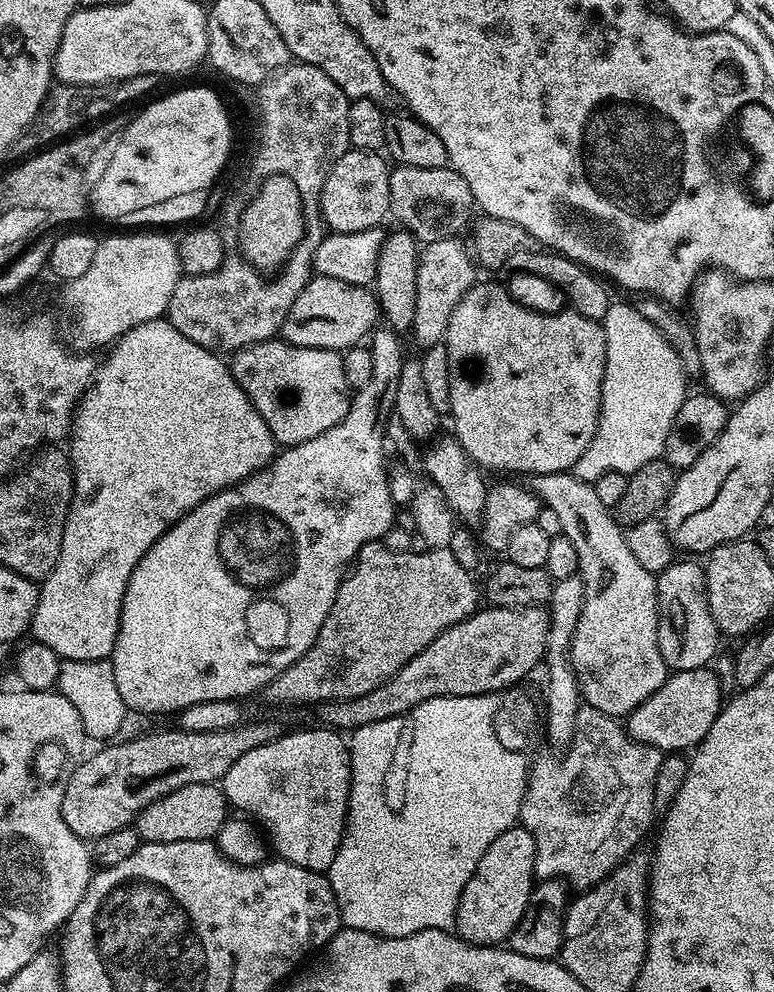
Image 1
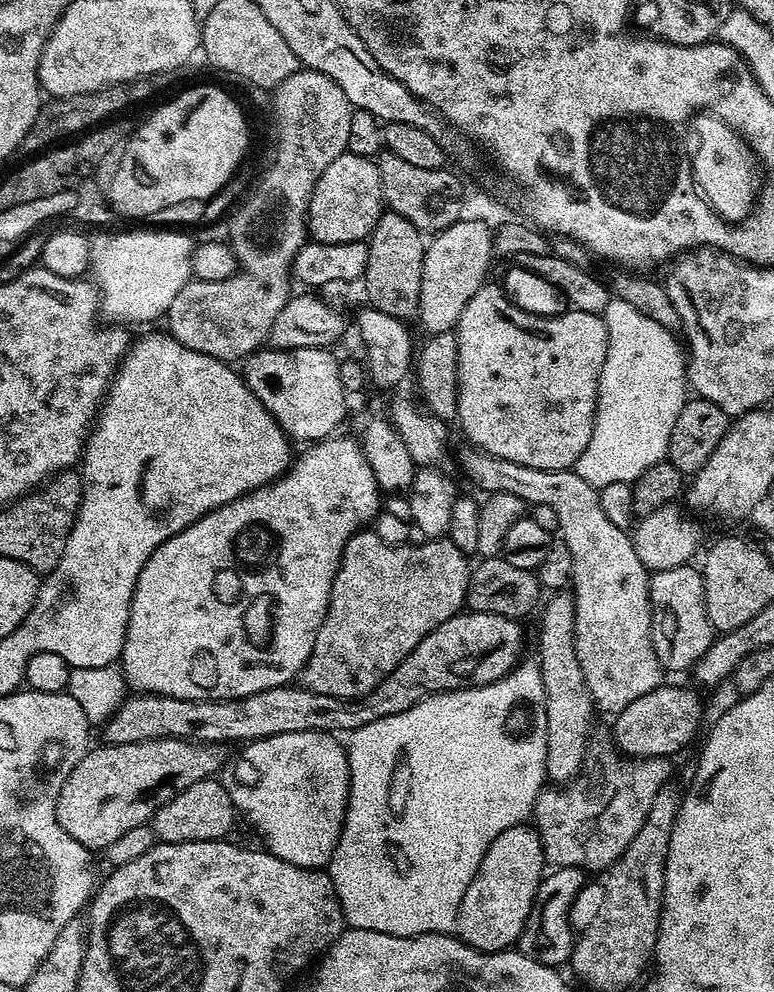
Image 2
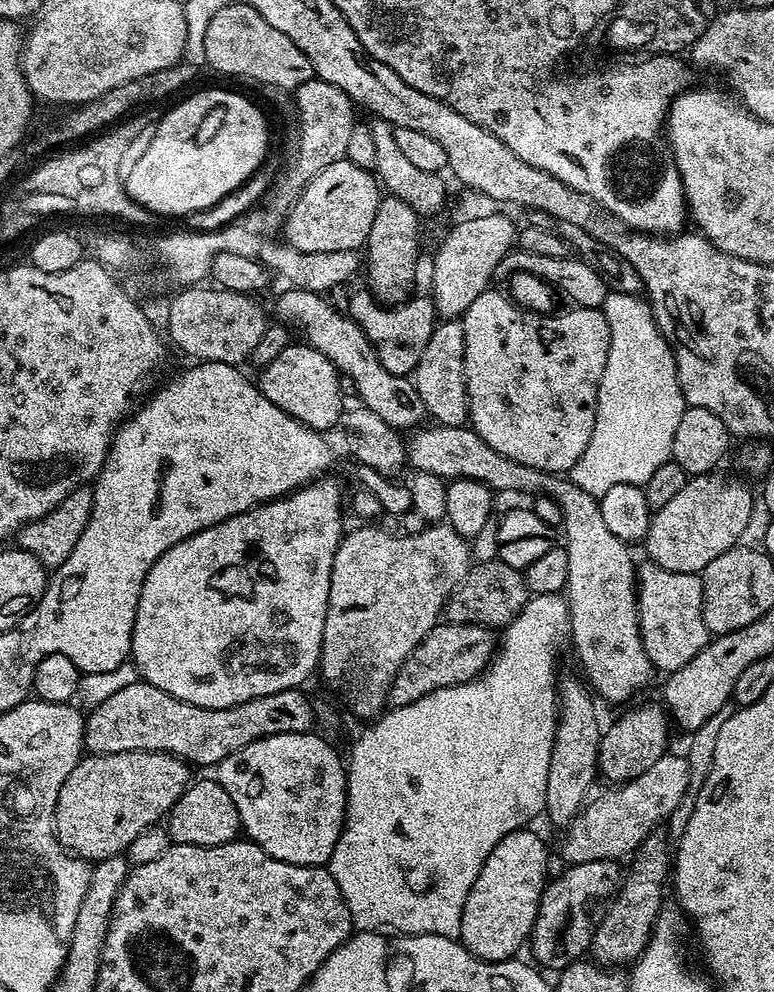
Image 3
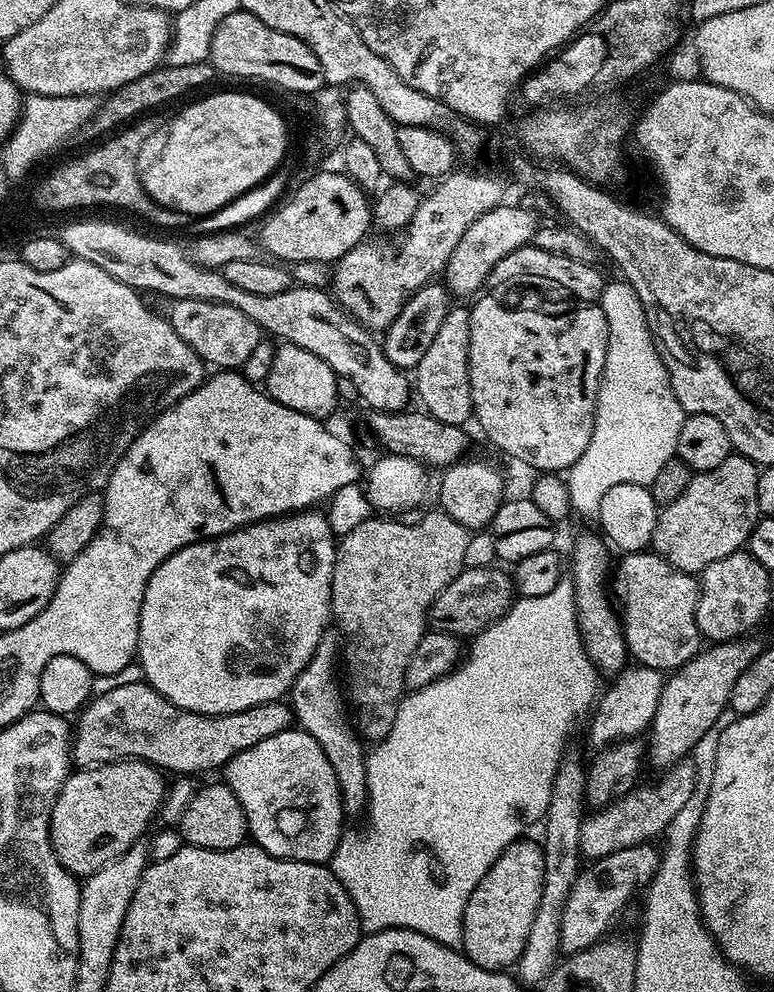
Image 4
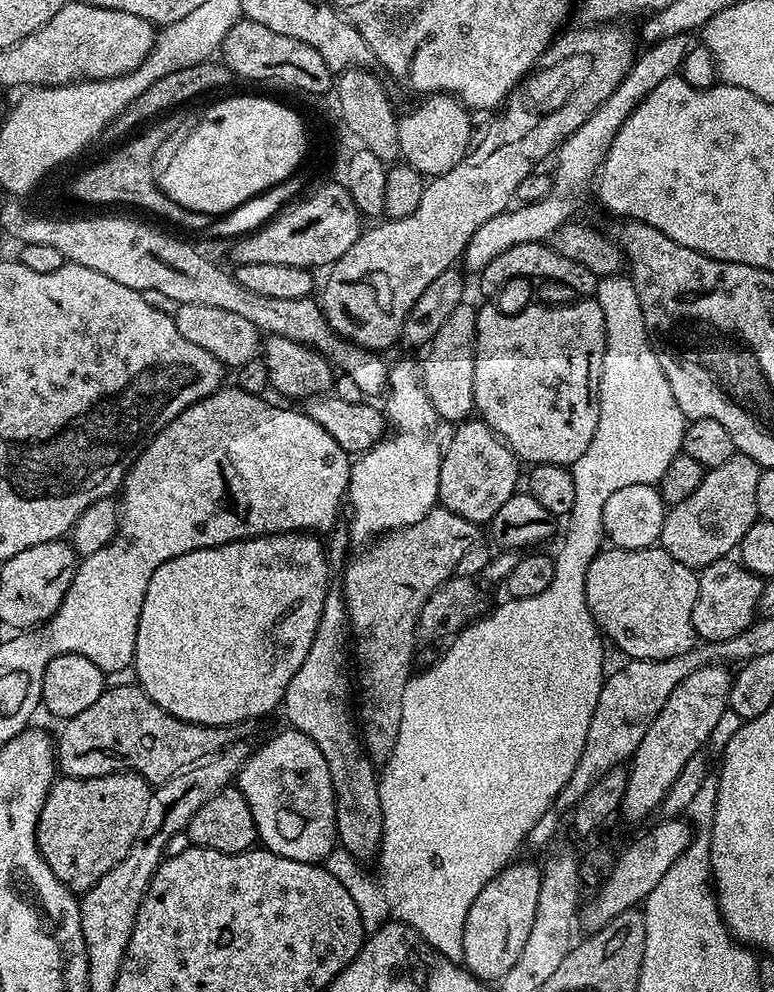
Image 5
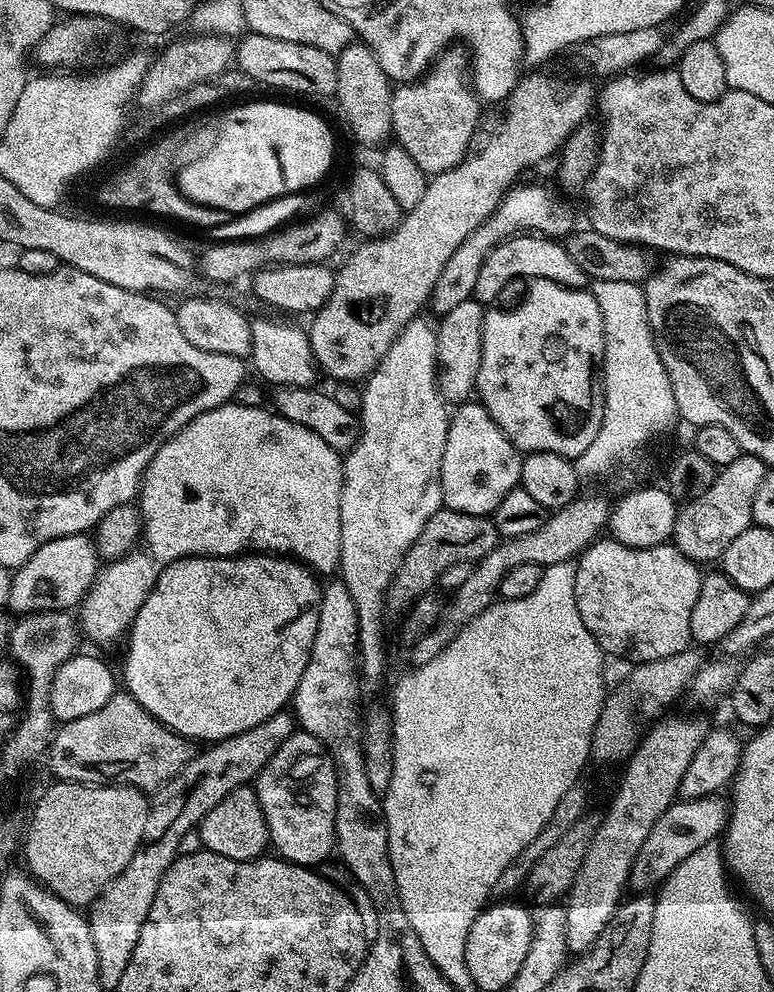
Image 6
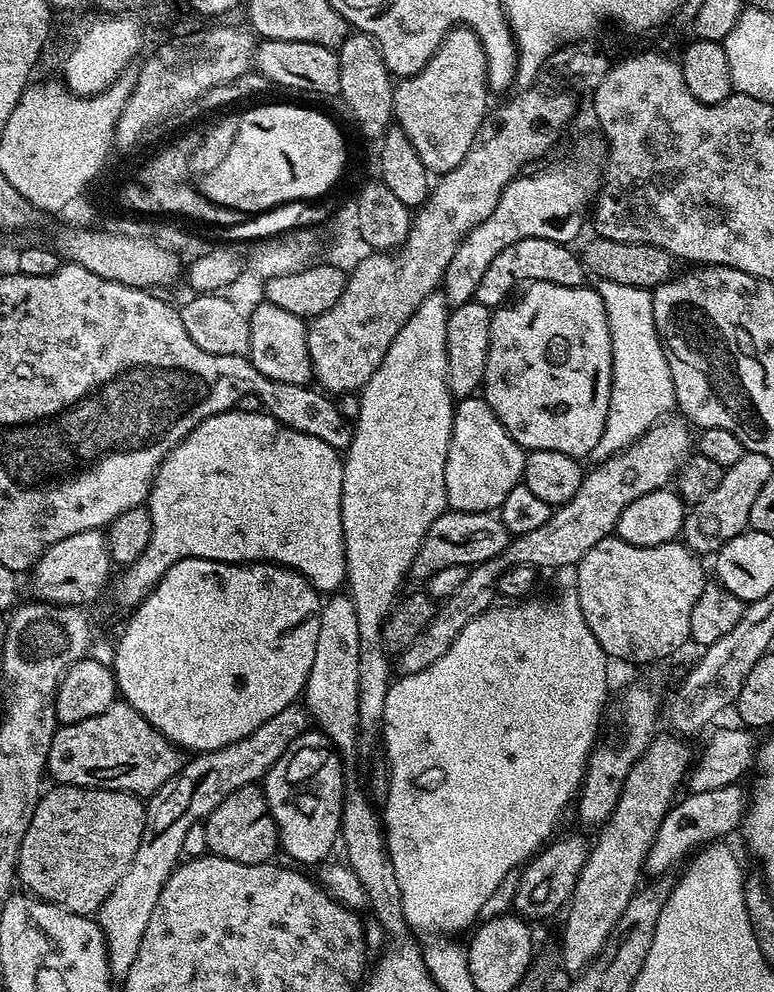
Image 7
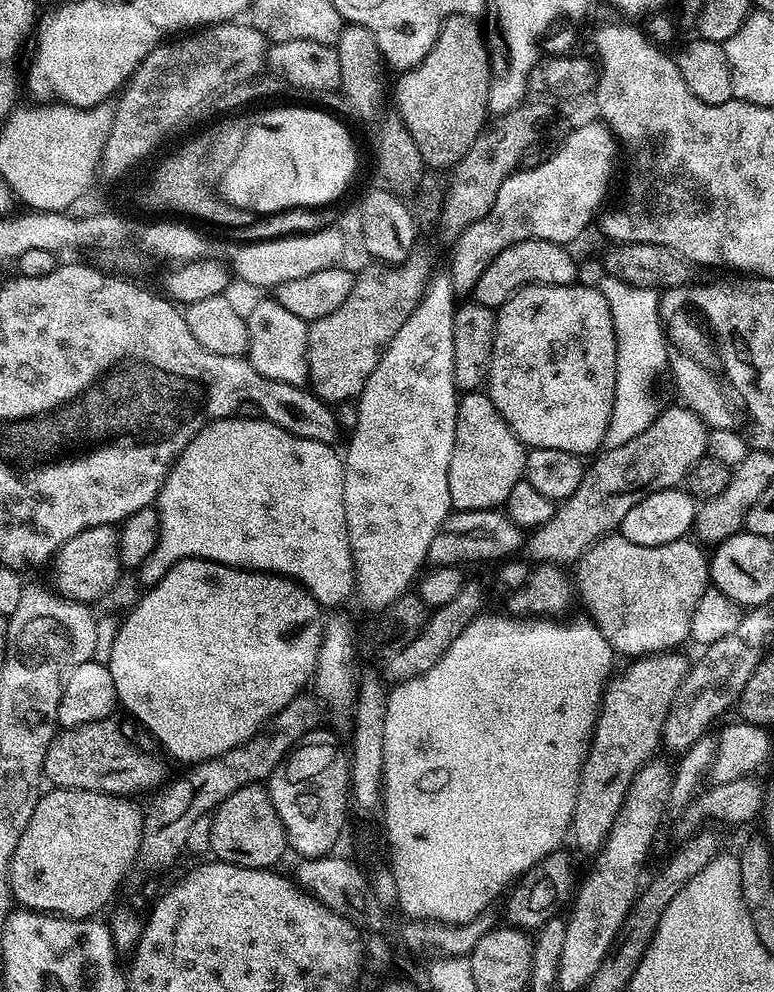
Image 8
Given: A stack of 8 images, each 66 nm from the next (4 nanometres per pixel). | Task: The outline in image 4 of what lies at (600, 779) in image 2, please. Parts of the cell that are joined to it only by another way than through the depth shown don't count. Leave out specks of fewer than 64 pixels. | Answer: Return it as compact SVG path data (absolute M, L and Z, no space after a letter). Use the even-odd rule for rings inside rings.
M690 758L677 761L663 773L657 784L649 788L637 786L615 801L611 806L593 811L580 827L580 851L589 861L600 860L603 856L626 850L635 844L655 841L674 822L682 805L694 794L696 767Z

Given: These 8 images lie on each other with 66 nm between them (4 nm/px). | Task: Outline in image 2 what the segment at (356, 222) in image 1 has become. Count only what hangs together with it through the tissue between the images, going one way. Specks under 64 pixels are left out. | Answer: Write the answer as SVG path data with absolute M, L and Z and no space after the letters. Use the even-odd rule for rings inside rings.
M347 151L322 170L308 203L306 223L317 244L367 241L385 211L379 163L373 157Z

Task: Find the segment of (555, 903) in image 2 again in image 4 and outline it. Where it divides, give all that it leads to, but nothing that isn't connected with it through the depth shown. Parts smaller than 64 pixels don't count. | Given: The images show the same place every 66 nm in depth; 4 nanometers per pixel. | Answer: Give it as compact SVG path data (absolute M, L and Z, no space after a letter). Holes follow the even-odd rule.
M652 842L635 844L626 850L618 850L614 854L603 856L600 860L593 860L581 871L564 907L560 927L561 953L581 952L599 944L609 935L608 927L615 922L616 915L631 902L636 888L647 889L654 874L660 869L661 853L656 846Z

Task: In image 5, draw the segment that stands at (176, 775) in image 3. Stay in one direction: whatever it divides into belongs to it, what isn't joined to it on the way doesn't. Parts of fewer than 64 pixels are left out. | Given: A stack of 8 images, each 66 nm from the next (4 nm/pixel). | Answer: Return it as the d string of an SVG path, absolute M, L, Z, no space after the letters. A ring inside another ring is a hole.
M115 772L85 780L73 776L53 780L36 823L36 841L46 866L54 872L54 878L62 881L73 894L83 894L94 887L102 874L126 858L138 830L142 830L142 818L146 818L146 806L150 806L151 797L152 788L137 772Z

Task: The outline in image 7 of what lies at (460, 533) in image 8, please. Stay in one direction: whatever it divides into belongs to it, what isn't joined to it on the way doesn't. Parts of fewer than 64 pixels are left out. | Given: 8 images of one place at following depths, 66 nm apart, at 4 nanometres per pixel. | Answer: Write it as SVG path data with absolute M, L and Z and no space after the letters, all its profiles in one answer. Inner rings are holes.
M446 510L430 526L420 544L420 553L414 558L411 575L417 576L420 582L427 581L429 576L444 567L455 564L467 566L481 564L506 550L510 534L500 521L499 515L491 512L454 512Z

